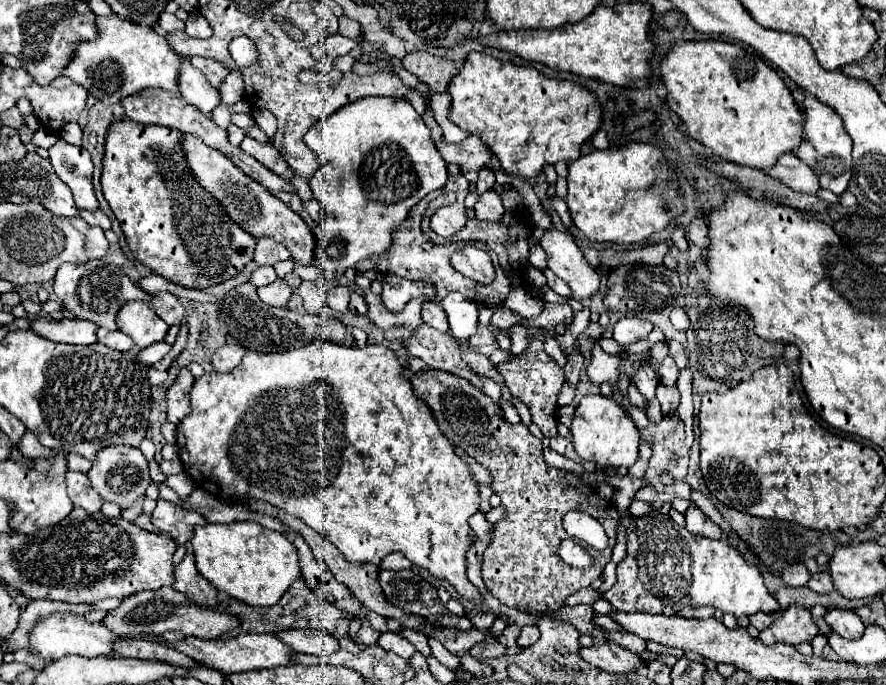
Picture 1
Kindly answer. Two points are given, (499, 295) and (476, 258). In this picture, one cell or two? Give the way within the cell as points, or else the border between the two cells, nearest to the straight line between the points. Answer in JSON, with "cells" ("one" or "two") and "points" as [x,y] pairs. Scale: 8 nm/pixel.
{"cells":"two","points":[[462,275],[464,275],[464,277],[473,279],[474,281],[481,283],[482,285],[489,285],[493,282]]}

